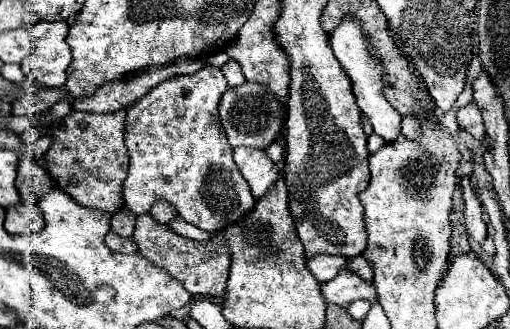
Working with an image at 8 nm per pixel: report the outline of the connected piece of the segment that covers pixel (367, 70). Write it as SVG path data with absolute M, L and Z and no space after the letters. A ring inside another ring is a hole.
M351 17L343 19L329 41L331 41L331 47L335 51L337 61L343 65L345 73L349 75L349 79L353 83L353 93L357 97L357 105L367 115L369 123L373 125L373 131L377 135L381 135L387 143L397 141L397 137L401 135L401 129L399 129L401 115L383 97L383 73L381 73L379 65L375 63L375 59L371 59L371 55L369 55L369 43L367 43L367 37L363 35L359 23Z

